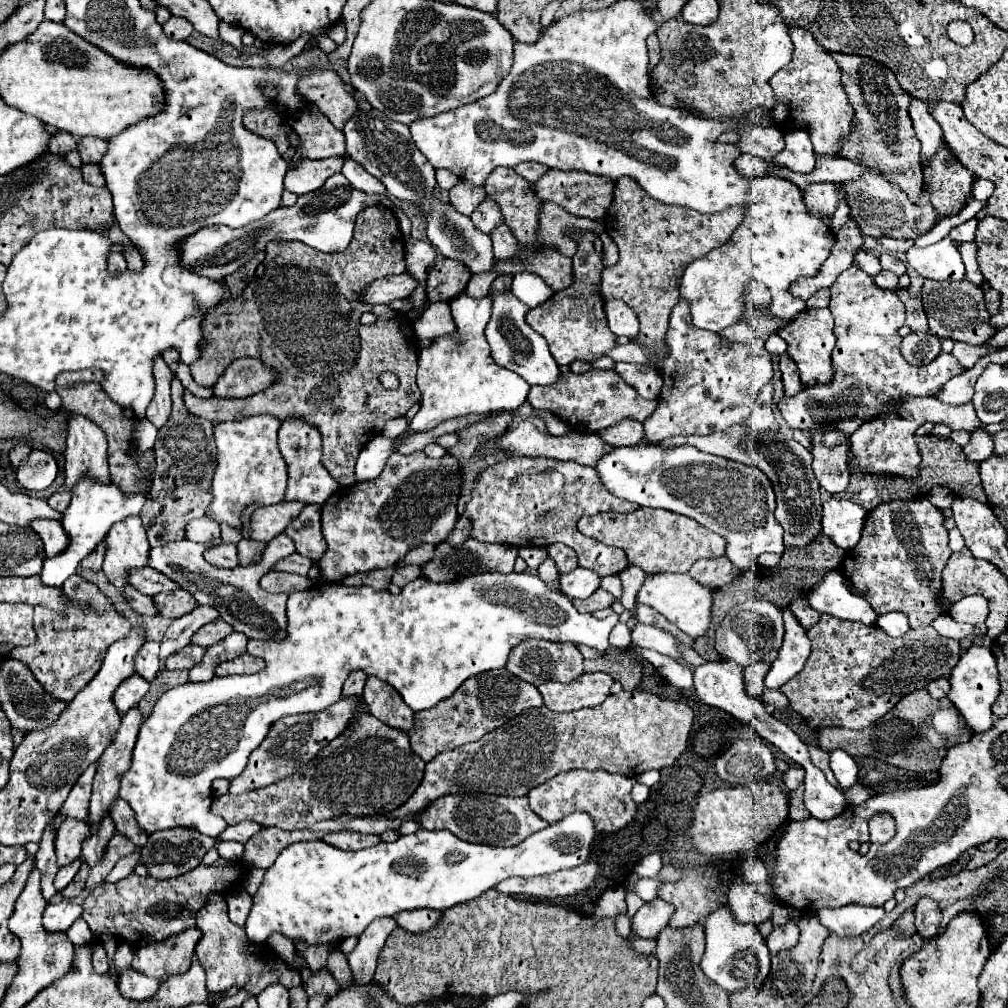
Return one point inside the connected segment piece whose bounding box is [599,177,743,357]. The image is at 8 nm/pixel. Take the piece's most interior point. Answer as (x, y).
(656, 242)

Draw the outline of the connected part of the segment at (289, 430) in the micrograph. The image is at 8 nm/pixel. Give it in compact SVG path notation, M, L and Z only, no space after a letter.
M299 419L283 421L279 429L279 449L289 465L289 485L287 485L283 501L323 505L323 501L327 501L327 497L331 497L331 493L337 491L339 485L321 465L321 433L319 429L315 429L315 425L311 425L309 421L299 421Z

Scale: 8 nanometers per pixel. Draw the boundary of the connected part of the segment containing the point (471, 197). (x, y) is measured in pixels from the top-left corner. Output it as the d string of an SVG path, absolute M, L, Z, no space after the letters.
M461 179L451 191L449 191L449 199L455 205L455 209L464 215L471 215L473 209L485 199L485 189Z

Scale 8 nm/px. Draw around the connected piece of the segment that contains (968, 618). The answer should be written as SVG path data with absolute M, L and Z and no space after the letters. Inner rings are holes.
M971 595L971 597L963 597L961 601L953 603L949 607L949 615L959 621L959 623L969 623L969 625L981 625L987 619L989 607L987 601L979 595Z

